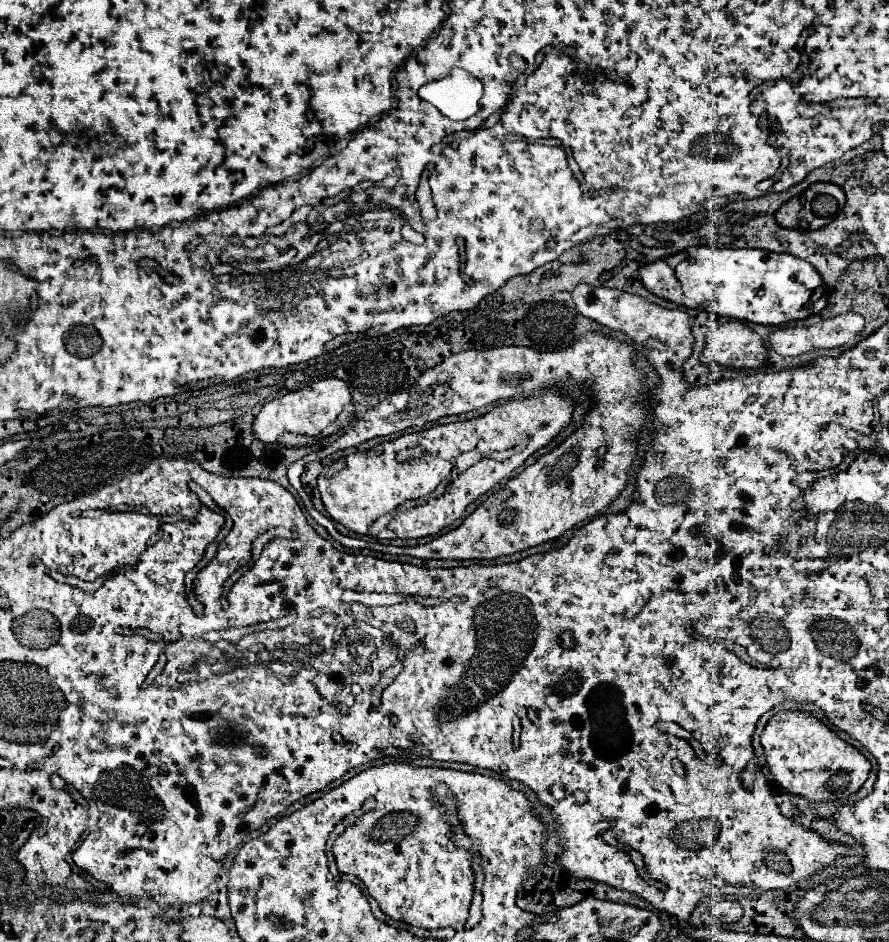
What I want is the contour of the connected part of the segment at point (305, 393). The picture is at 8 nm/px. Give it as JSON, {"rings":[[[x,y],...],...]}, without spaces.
{"rings":[[[339,378],[319,380],[303,390],[297,390],[297,392],[291,392],[283,398],[267,402],[253,421],[253,434],[259,440],[271,442],[271,444],[277,442],[277,438],[285,432],[317,436],[343,412],[343,408],[349,402],[351,402],[351,394],[349,394],[347,382],[343,382]]]}

